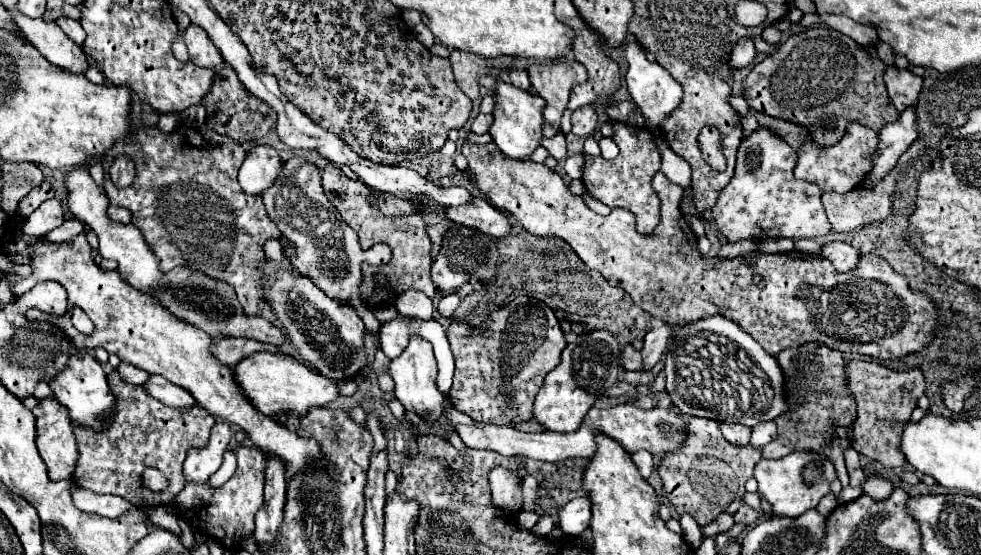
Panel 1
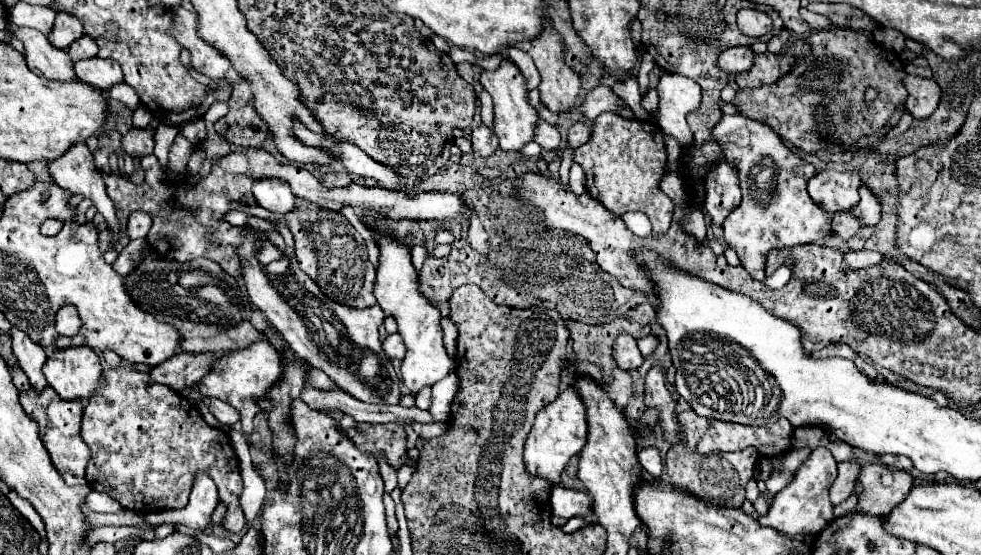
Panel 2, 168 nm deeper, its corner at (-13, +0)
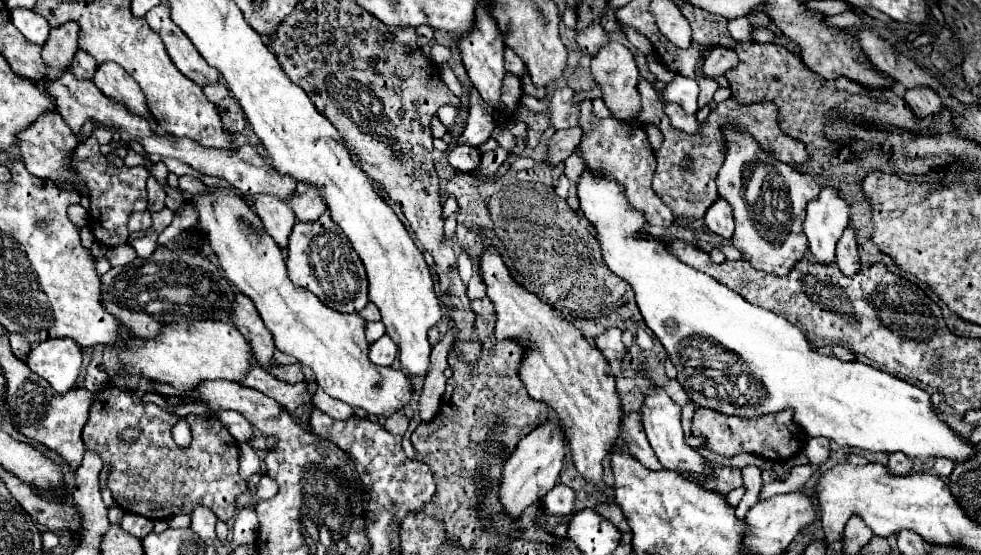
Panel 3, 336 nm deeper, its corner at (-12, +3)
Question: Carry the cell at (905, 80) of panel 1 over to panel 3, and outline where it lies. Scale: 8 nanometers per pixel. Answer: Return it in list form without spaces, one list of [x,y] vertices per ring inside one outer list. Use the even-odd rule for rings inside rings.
[[[912,88],[912,90],[906,90],[904,100],[910,106],[910,110],[914,112],[914,116],[918,116],[920,120],[930,118],[930,116],[934,118],[934,116],[938,116],[942,112],[942,100],[930,88]]]

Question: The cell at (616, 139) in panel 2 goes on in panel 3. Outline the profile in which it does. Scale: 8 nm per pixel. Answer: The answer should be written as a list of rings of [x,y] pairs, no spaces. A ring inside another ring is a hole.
[[[582,100],[580,110],[578,110],[578,126],[584,130],[584,138],[582,138],[582,144],[580,144],[578,152],[582,154],[588,168],[598,168],[602,172],[608,172],[608,174],[616,176],[616,180],[620,180],[620,184],[624,184],[624,192],[626,192],[628,202],[634,208],[644,212],[648,224],[668,228],[674,222],[674,216],[672,216],[670,208],[652,190],[652,176],[654,176],[654,168],[656,168],[656,156],[654,156],[654,150],[648,144],[646,132],[640,126],[632,126],[630,132],[628,132],[614,118],[594,120],[590,112],[592,112],[592,102]]]

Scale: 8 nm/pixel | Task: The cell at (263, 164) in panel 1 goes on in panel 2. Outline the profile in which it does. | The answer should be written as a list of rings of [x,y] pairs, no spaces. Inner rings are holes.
[[[255,179],[253,195],[267,211],[287,213],[295,207],[295,195],[289,191],[287,183],[281,183],[281,179]]]

